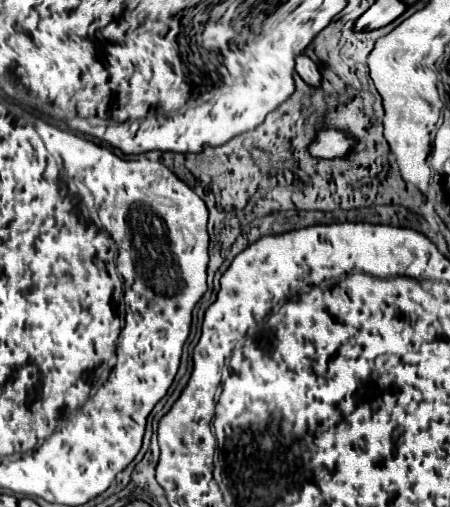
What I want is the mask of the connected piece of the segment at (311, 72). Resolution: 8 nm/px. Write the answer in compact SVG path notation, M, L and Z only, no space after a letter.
M306 54L296 56L296 66L294 68L300 74L300 78L304 82L308 82L310 86L318 86L320 84L320 70L316 68L316 64Z

